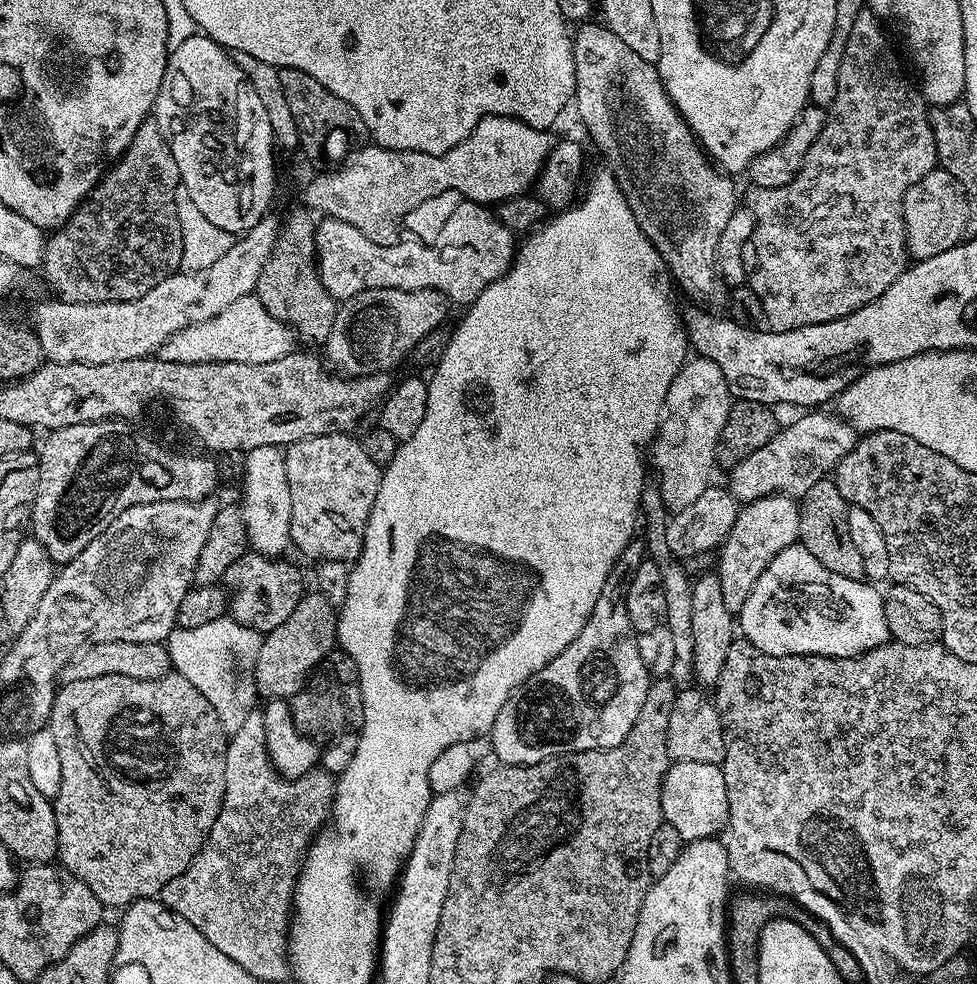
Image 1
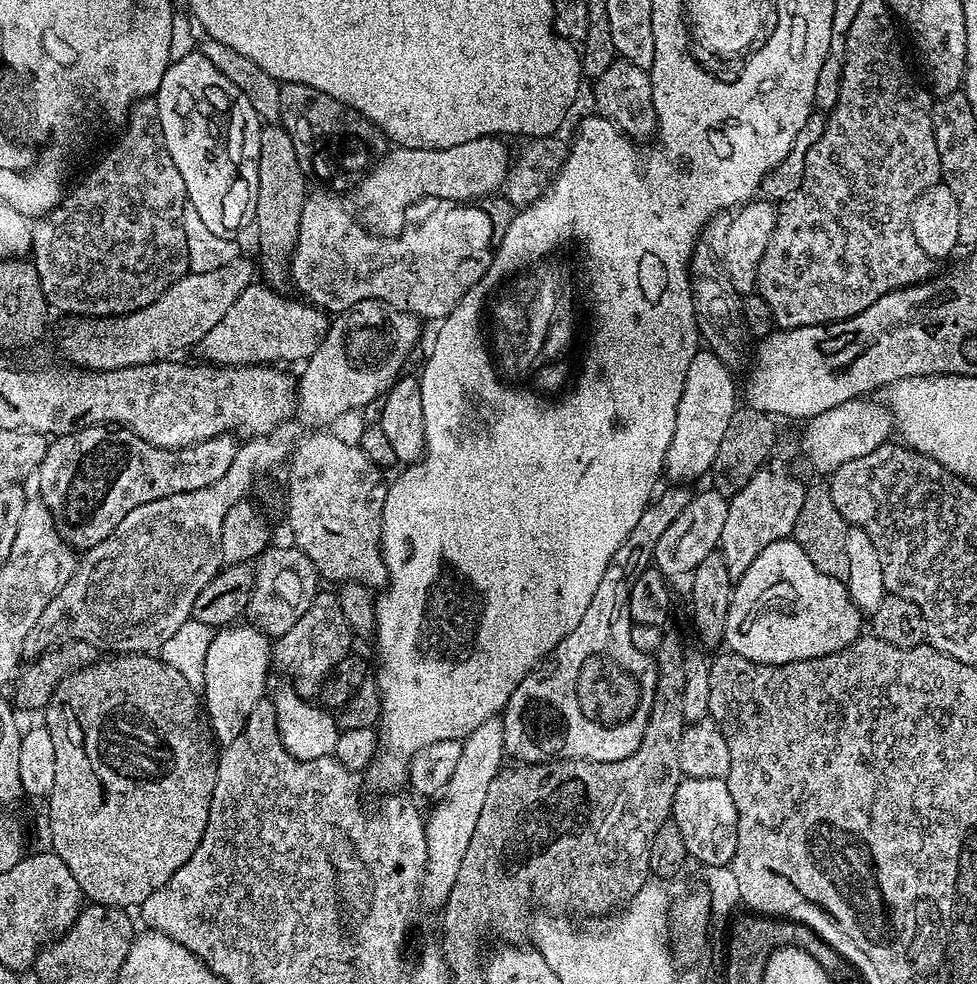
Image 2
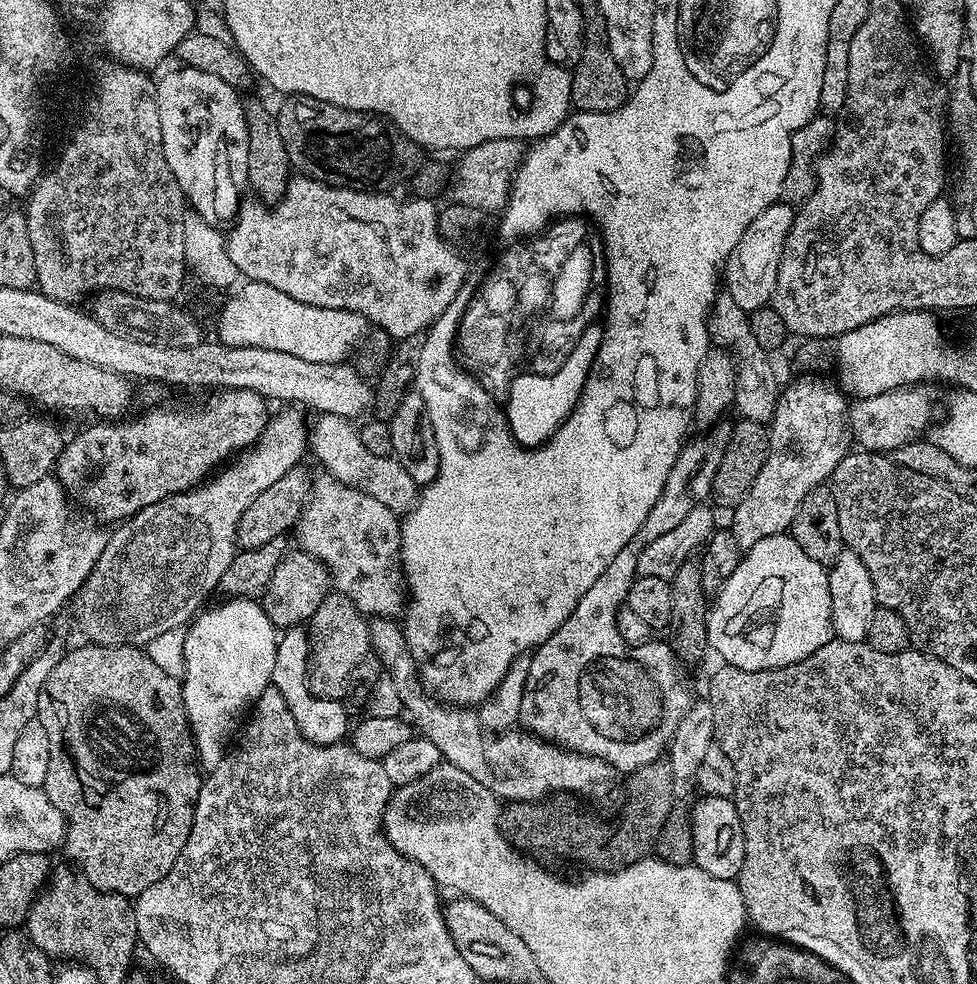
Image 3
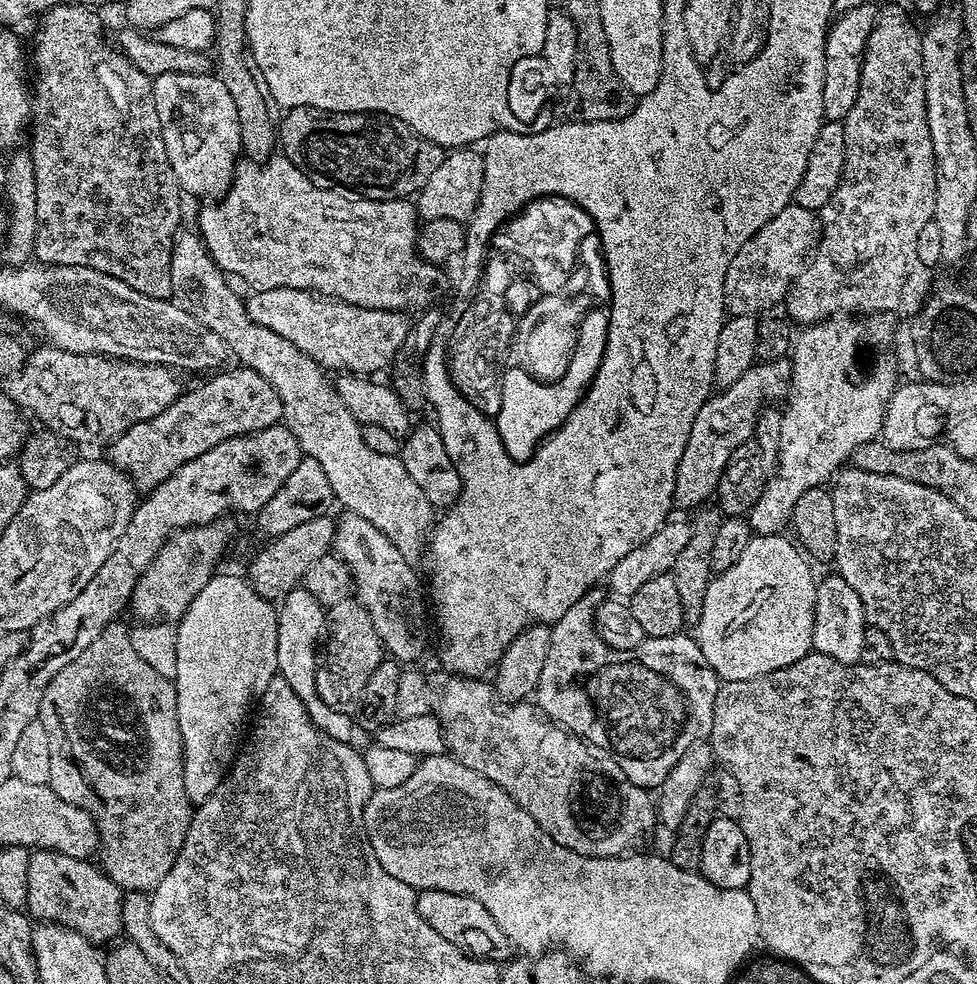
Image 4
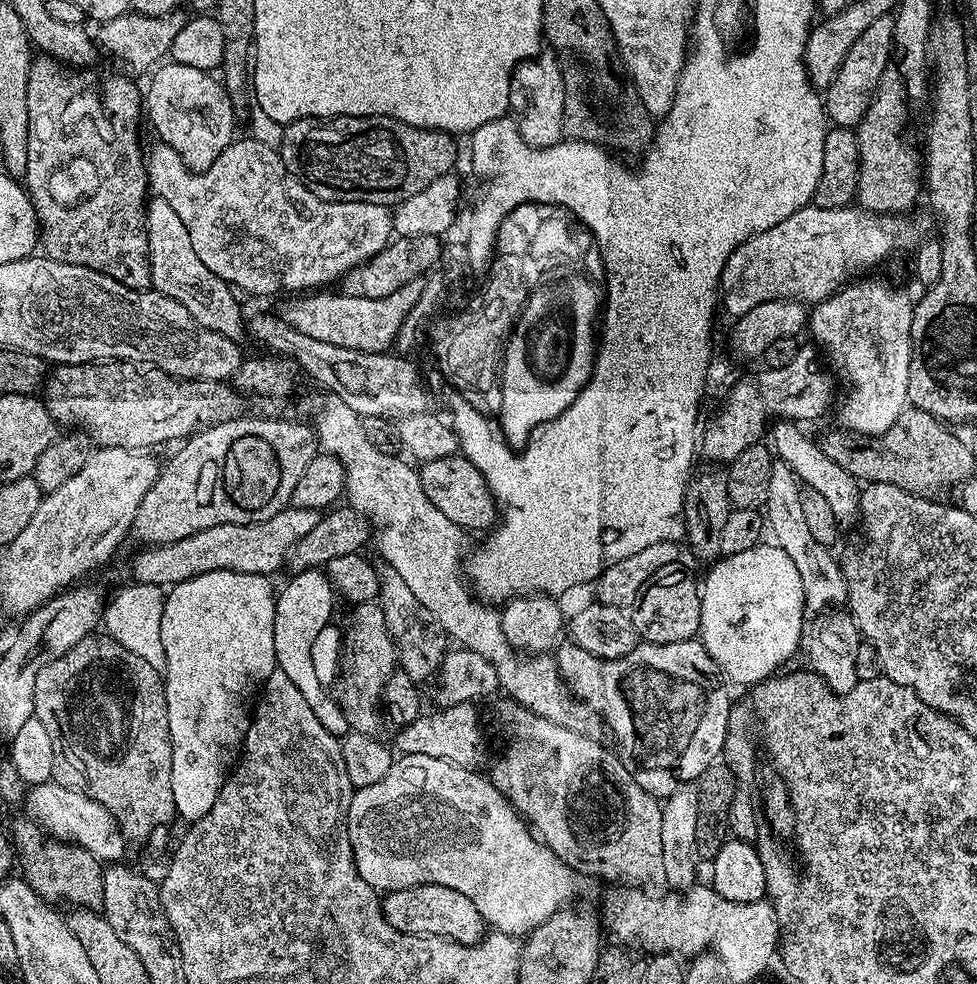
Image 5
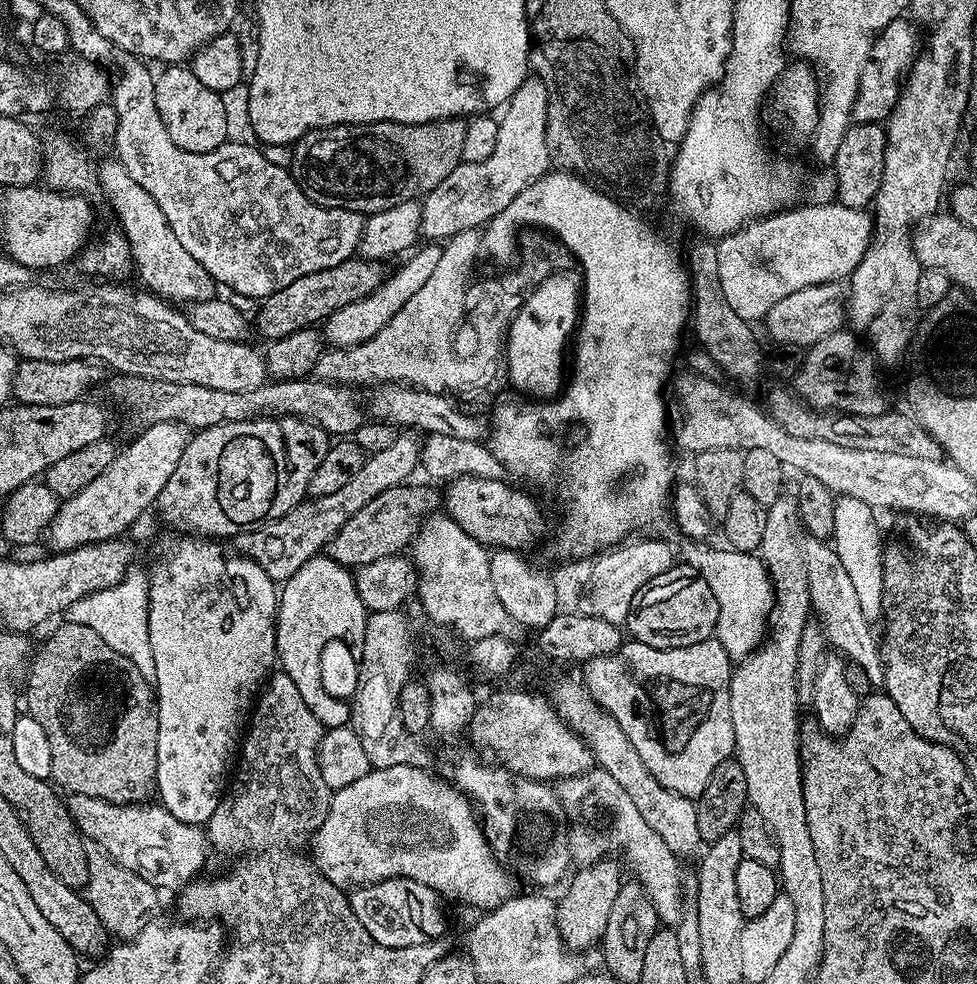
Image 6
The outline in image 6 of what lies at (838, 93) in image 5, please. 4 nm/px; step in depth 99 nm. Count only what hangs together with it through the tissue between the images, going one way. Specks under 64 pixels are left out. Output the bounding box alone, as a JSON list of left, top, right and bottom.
[852,18,918,124]

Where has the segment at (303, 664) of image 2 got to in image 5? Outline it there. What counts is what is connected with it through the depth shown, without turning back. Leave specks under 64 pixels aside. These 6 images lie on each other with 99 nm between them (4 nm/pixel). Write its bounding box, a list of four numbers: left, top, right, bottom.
[334,603,398,736]

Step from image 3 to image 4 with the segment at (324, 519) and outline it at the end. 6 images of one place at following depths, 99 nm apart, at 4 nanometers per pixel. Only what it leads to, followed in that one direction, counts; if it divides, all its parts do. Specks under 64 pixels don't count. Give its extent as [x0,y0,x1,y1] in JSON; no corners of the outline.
[332,514,430,665]

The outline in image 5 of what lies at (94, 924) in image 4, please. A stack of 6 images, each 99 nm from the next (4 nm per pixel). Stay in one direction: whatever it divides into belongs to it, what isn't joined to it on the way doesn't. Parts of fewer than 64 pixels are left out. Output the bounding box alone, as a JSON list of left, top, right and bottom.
[10,824,104,908]

